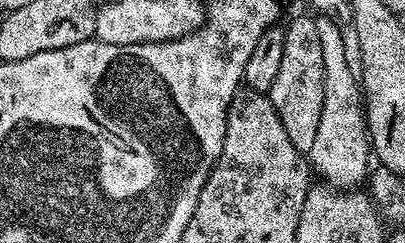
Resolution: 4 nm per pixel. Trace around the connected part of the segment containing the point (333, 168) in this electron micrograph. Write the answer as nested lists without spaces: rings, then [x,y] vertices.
[[[315,18],[317,36],[321,40],[321,60],[323,61],[323,103],[321,104],[321,124],[317,124],[317,136],[309,155],[309,166],[316,175],[320,174],[324,183],[336,188],[355,188],[368,177],[373,162],[373,151],[367,136],[367,119],[361,97],[361,84],[349,72],[349,63],[345,60],[345,44],[341,44],[343,33],[332,18]]]

